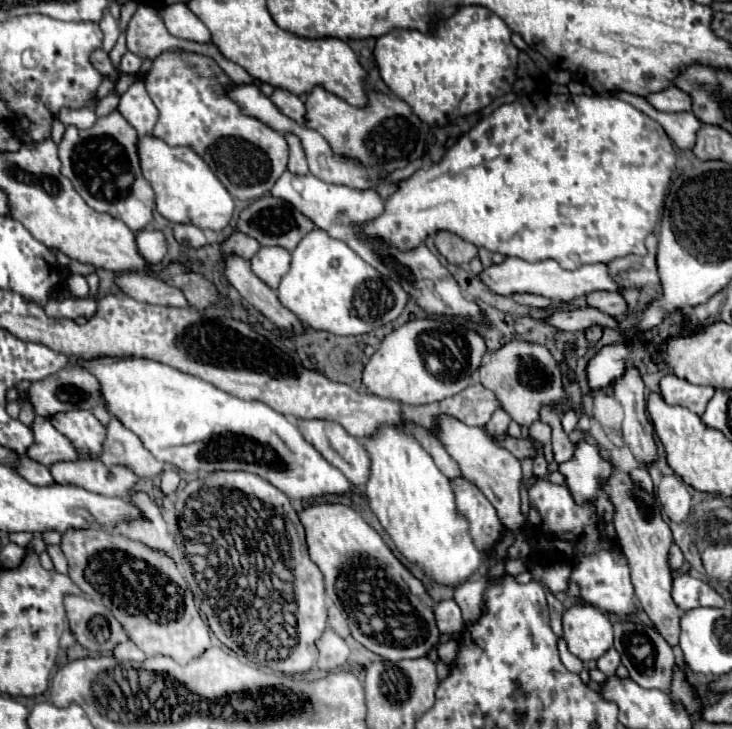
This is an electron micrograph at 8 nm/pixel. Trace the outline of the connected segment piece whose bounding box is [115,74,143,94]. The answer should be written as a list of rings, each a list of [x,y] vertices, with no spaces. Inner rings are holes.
[[[121,74],[117,78],[117,86],[115,86],[115,94],[123,94],[133,82],[137,80],[143,80],[143,76],[133,76],[133,74]]]

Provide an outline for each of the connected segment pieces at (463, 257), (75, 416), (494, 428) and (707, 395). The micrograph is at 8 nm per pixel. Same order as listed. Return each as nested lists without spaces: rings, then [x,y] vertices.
[[[439,232],[435,236],[435,246],[447,258],[449,264],[457,264],[457,266],[465,266],[477,256],[477,248],[473,244],[449,232]]]
[[[69,410],[51,416],[53,426],[61,426],[61,434],[67,436],[83,454],[99,454],[105,440],[105,426],[89,410]]]
[[[499,408],[499,410],[495,410],[495,414],[491,416],[489,424],[485,426],[485,432],[487,432],[491,438],[501,440],[501,438],[507,434],[507,426],[509,426],[509,422],[511,422],[509,414],[507,414],[503,408]]]
[[[667,374],[661,380],[661,396],[671,406],[683,406],[689,408],[695,414],[703,414],[707,402],[713,398],[711,386],[695,386],[687,380],[677,378],[675,374]]]

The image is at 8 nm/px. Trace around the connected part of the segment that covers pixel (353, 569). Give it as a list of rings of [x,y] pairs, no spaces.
[[[327,502],[305,506],[299,512],[299,520],[307,532],[311,560],[325,576],[325,590],[337,594],[349,616],[351,636],[357,642],[391,662],[421,658],[437,644],[433,600],[351,506]]]

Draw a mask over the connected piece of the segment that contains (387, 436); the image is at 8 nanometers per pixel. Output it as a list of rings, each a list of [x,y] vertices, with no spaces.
[[[383,426],[375,436],[365,440],[365,448],[371,456],[371,476],[365,484],[365,496],[373,514],[379,518],[385,532],[391,536],[395,548],[413,564],[417,564],[425,576],[441,586],[457,588],[467,582],[483,564],[483,554],[475,548],[469,536],[469,522],[459,514],[455,504],[455,492],[447,476],[439,472],[431,456],[421,448],[421,444],[407,434],[401,426]]]

